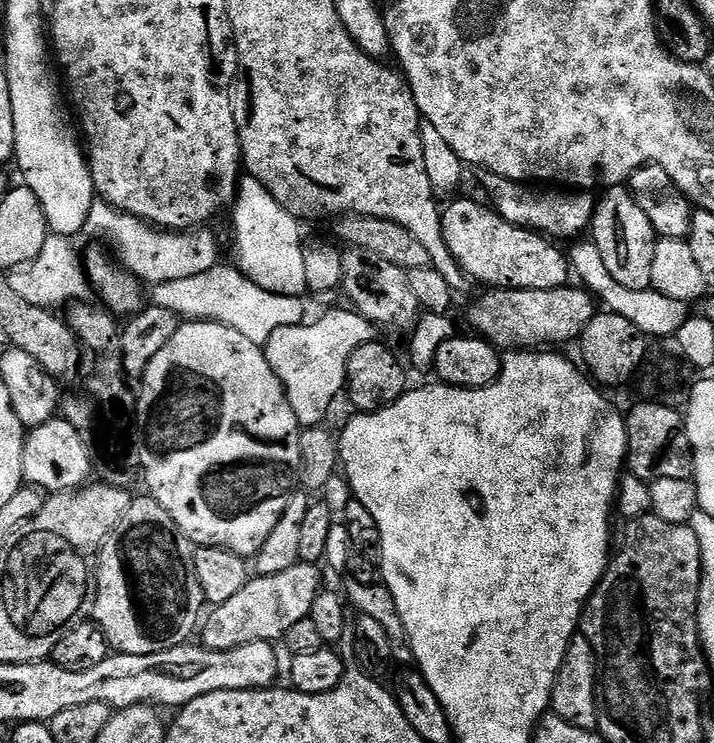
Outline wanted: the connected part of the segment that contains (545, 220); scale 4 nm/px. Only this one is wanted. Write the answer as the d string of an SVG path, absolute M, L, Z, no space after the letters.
M470 166L468 174L480 187L484 188L488 194L486 198L489 205L504 221L510 222L511 225L527 228L554 240L559 240L558 238L572 240L579 237L582 230L587 231L592 223L598 202L595 195L589 191L559 190L556 188L540 190L538 188L541 187L538 186L502 178L501 175L487 171L485 167Z

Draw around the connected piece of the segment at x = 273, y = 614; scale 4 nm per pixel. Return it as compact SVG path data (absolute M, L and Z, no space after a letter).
M297 563L281 573L257 575L249 579L248 584L234 594L234 598L215 605L212 613L207 613L202 624L204 647L210 650L234 650L238 646L246 646L246 642L283 641L290 626L311 617L314 598L318 598L322 590L320 570L315 564Z

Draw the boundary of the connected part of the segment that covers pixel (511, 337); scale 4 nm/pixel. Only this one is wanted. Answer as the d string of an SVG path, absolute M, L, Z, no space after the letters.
M565 286L554 290L518 290L505 288L503 290L488 290L485 296L480 296L468 308L468 324L477 337L483 338L489 344L500 350L540 350L545 346L560 346L579 341L580 335L590 326L590 322L598 311L597 301L591 292L583 286Z

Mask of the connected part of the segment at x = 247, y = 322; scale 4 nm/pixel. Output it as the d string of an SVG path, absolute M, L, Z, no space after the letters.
M227 262L215 264L206 274L194 274L194 278L177 278L175 282L162 282L155 285L150 292L150 300L153 305L162 310L170 310L174 315L183 318L185 321L212 320L222 326L230 326L230 330L238 330L238 334L250 338L250 342L264 346L268 343L274 330L282 326L298 326L305 323L308 308L305 297L286 297L282 294L273 294L258 286L250 277L244 275L240 269Z

